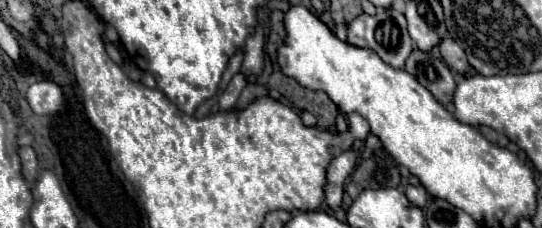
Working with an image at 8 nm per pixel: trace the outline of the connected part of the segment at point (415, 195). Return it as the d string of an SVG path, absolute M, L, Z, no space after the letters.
M408 185L406 187L406 197L410 199L412 205L416 205L418 209L424 209L426 199L428 199L428 193L426 193L424 187L412 187L412 185Z

